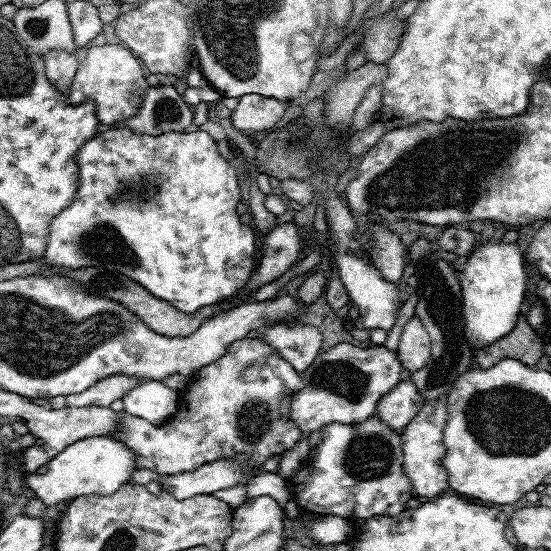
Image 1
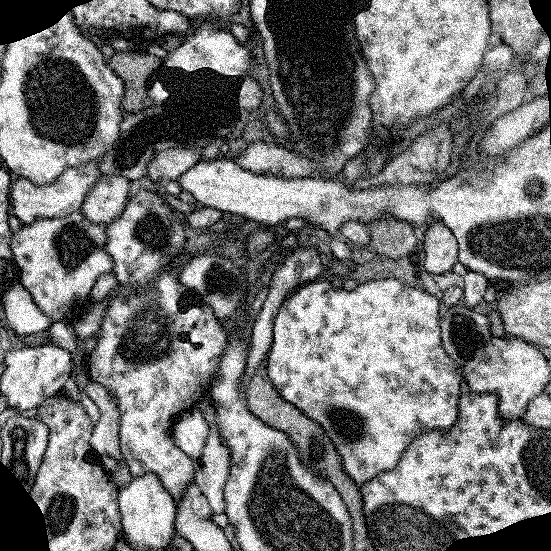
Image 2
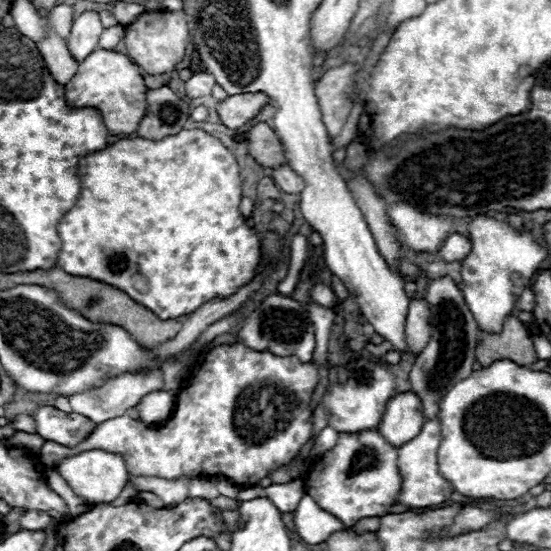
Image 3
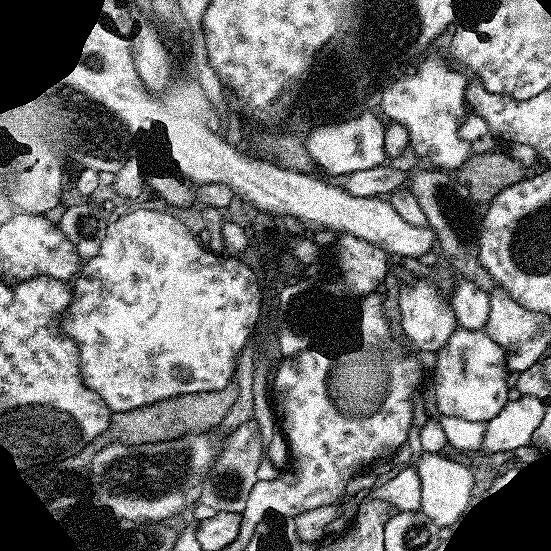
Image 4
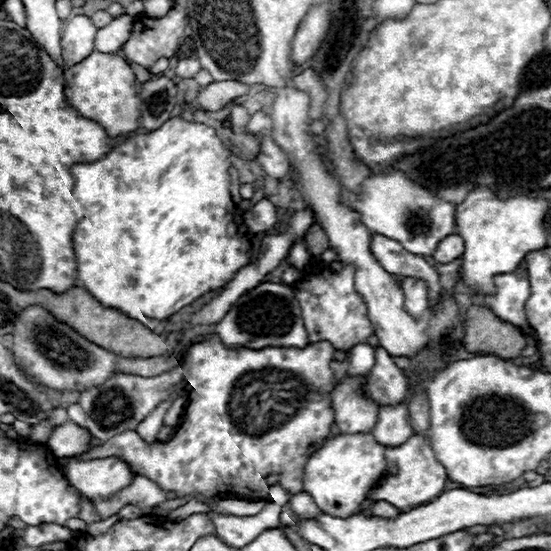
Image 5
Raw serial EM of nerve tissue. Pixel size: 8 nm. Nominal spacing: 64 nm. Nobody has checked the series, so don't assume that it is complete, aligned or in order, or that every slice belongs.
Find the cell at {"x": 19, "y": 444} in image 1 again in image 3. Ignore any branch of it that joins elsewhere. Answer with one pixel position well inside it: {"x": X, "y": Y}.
{"x": 29, "y": 442}

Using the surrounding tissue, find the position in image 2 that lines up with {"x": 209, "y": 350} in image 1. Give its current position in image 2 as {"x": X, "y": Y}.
{"x": 225, "y": 362}

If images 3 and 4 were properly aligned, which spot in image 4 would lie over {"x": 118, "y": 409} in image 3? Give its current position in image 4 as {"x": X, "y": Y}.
{"x": 246, "y": 480}

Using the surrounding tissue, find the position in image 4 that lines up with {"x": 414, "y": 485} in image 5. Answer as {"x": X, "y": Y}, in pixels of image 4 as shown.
{"x": 530, "y": 342}

